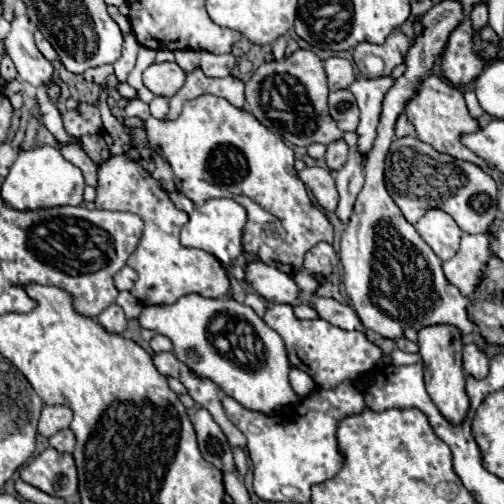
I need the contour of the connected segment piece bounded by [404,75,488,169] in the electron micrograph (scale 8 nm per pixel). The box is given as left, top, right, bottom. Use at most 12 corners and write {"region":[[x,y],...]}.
{"region":[[428,75],[404,113],[420,141],[478,167],[462,145],[480,129],[464,95]]}

